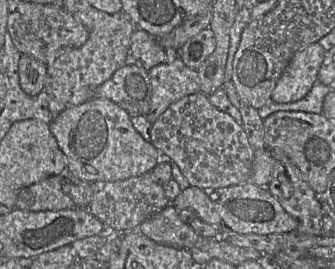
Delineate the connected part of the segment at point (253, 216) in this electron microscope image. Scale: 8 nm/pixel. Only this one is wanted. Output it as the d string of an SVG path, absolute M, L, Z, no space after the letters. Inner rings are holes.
M250 181L215 189L211 193L190 186L181 191L171 201L171 205L178 211L185 208L193 209L199 219L213 225L222 234L277 234L291 232L298 227L298 220L284 210L267 187L259 187Z

